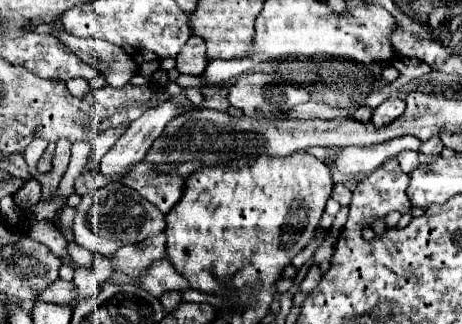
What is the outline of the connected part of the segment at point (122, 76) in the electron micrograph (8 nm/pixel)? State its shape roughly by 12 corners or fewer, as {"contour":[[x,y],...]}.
{"contour":[[57,23],[53,35],[121,89],[137,73],[133,57],[105,39],[77,37]]}

